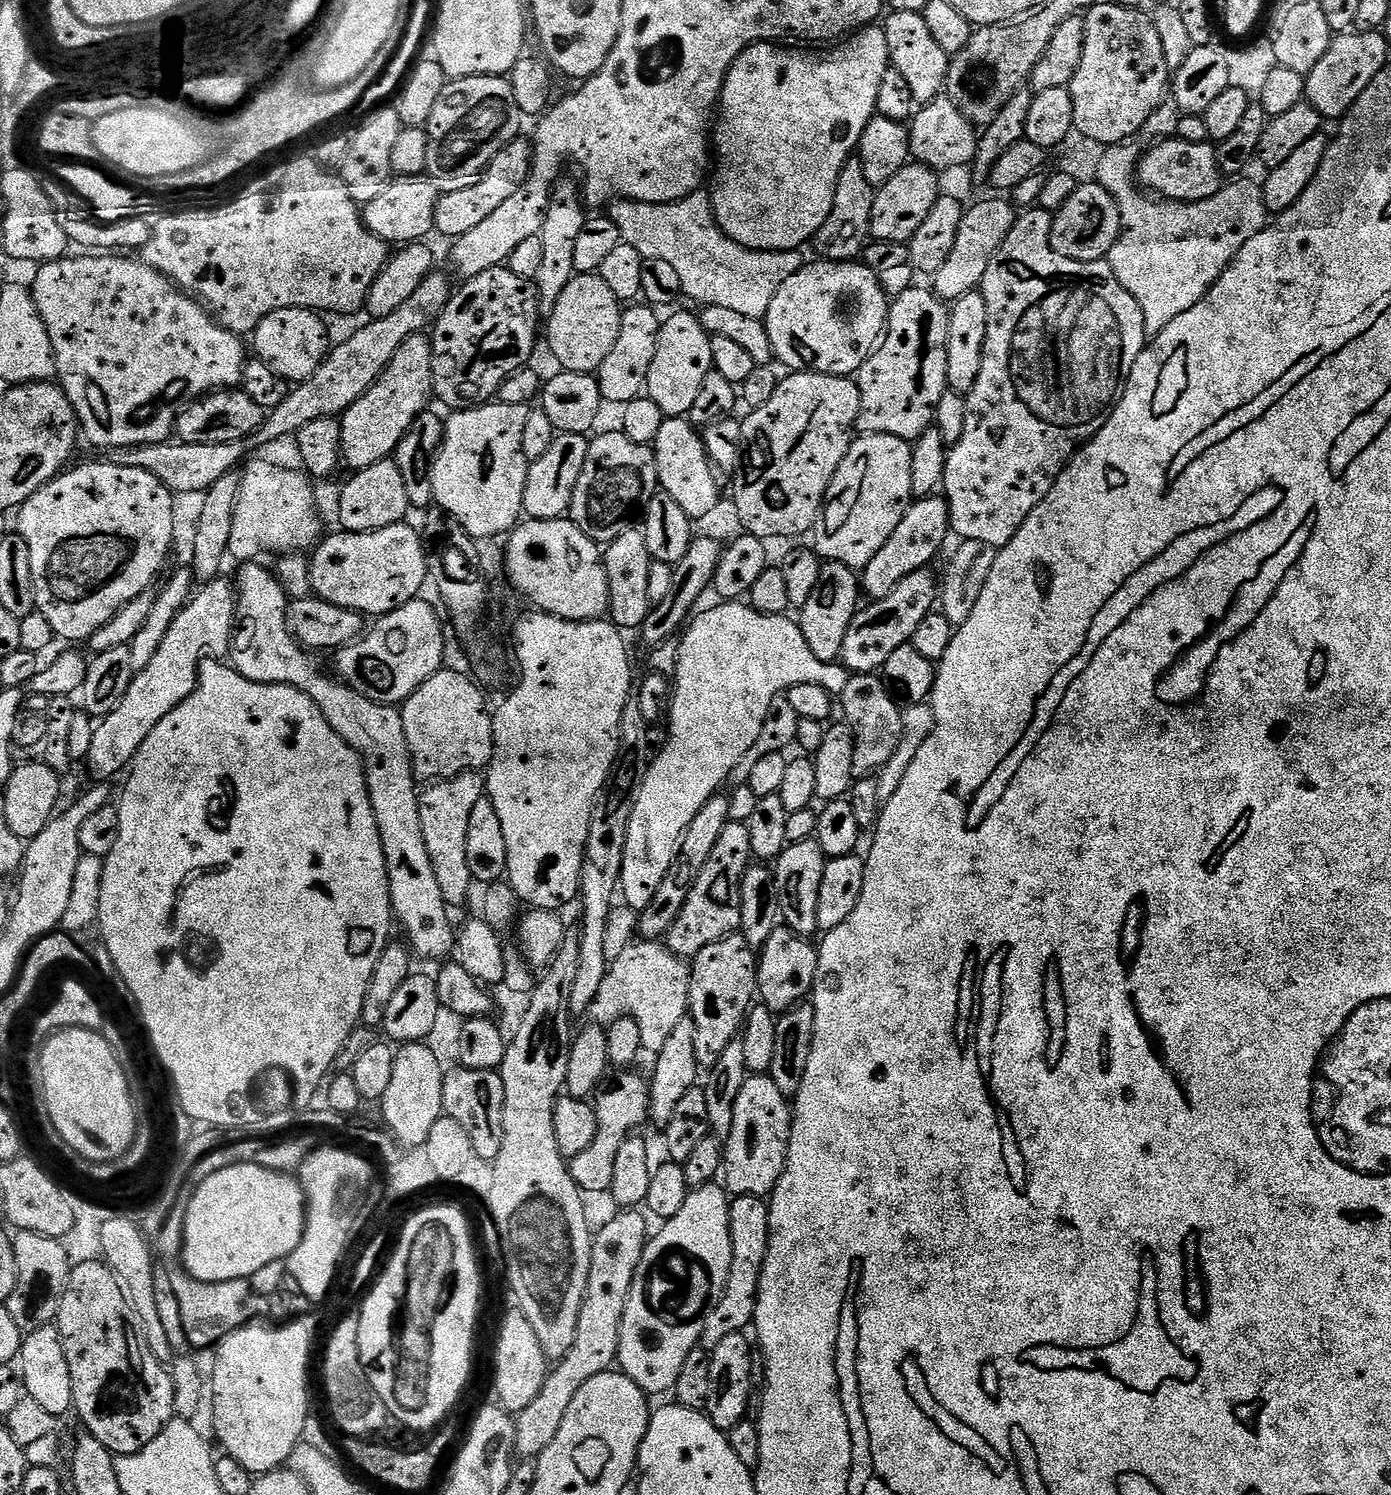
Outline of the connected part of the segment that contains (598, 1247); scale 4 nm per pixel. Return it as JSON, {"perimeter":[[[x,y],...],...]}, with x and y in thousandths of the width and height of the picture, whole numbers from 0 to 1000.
{"perimeter":[[[446,809],[441,816],[437,816],[428,825],[426,831],[426,844],[424,845],[424,858],[421,862],[421,868],[418,871],[418,876],[416,879],[416,887],[413,892],[413,900],[395,917],[391,922],[388,934],[381,938],[370,948],[371,971],[377,975],[385,975],[401,959],[401,954],[404,954],[404,948],[407,948],[407,943],[410,943],[410,938],[413,938],[413,932],[418,930],[424,922],[438,917],[444,912],[444,898],[447,879],[450,876],[450,871],[453,868],[453,860],[456,858],[456,852],[459,849],[459,844],[462,844],[463,834],[467,829],[466,819],[463,817],[464,811],[460,809]]]}

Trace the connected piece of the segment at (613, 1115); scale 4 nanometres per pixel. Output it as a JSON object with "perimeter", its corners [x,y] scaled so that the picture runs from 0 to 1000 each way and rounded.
{"perimeter":[[[457,716],[444,716],[442,718],[444,720],[441,720],[442,719],[441,719],[436,723],[434,730],[428,734],[427,740],[430,748],[430,759],[427,760],[427,764],[421,769],[418,769],[418,772],[410,774],[408,779],[408,785],[413,788],[413,791],[416,793],[418,798],[436,798],[439,795],[441,788],[441,772],[444,772],[444,767],[447,767],[447,764],[450,764],[451,761],[459,755],[457,754],[462,749],[467,748],[467,723],[464,720],[462,722],[459,718],[454,716]]]}

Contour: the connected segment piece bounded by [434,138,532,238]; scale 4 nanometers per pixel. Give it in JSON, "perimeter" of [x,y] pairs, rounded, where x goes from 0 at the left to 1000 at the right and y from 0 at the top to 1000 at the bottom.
{"perimeter":[[[372,92],[361,98],[361,100],[355,103],[355,106],[341,120],[333,124],[326,125],[322,127],[325,128],[320,128],[317,130],[316,134],[313,136],[313,155],[323,159],[327,159],[341,154],[341,151],[349,148],[349,146],[352,146],[352,143],[355,143],[355,140],[358,140],[358,138],[364,135],[364,132],[367,132],[372,127],[375,127],[381,113],[382,113],[382,97],[379,93]]]}

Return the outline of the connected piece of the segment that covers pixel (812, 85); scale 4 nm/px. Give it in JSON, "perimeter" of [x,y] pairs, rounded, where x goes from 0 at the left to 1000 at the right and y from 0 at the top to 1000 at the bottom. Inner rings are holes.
{"perimeter":[[[625,17],[618,19],[618,21],[609,25],[606,28],[602,29],[600,31],[595,31],[593,35],[574,35],[572,32],[564,32],[566,31],[561,31],[558,28],[547,28],[546,29],[540,29],[537,33],[534,35],[533,37],[528,42],[526,42],[526,46],[523,47],[523,51],[520,54],[520,59],[518,61],[518,66],[516,68],[516,80],[513,83],[513,104],[518,108],[514,108],[513,112],[518,116],[515,118],[515,121],[512,123],[512,128],[510,128],[510,133],[512,134],[512,144],[514,144],[515,149],[518,151],[518,153],[520,155],[526,161],[531,162],[534,166],[543,166],[546,169],[569,169],[570,167],[577,167],[578,163],[583,161],[588,153],[592,151],[594,146],[597,143],[597,140],[600,138],[600,130],[601,129],[601,125],[602,124],[602,119],[605,116],[607,110],[608,108],[613,106],[614,102],[618,100],[618,93],[620,92],[620,87],[623,87],[623,84],[627,80],[628,78],[630,77],[630,69],[631,68],[631,60],[634,55],[635,50],[637,49],[637,47],[640,45],[640,41],[638,39],[638,29],[637,28],[637,23],[635,18]]]}

